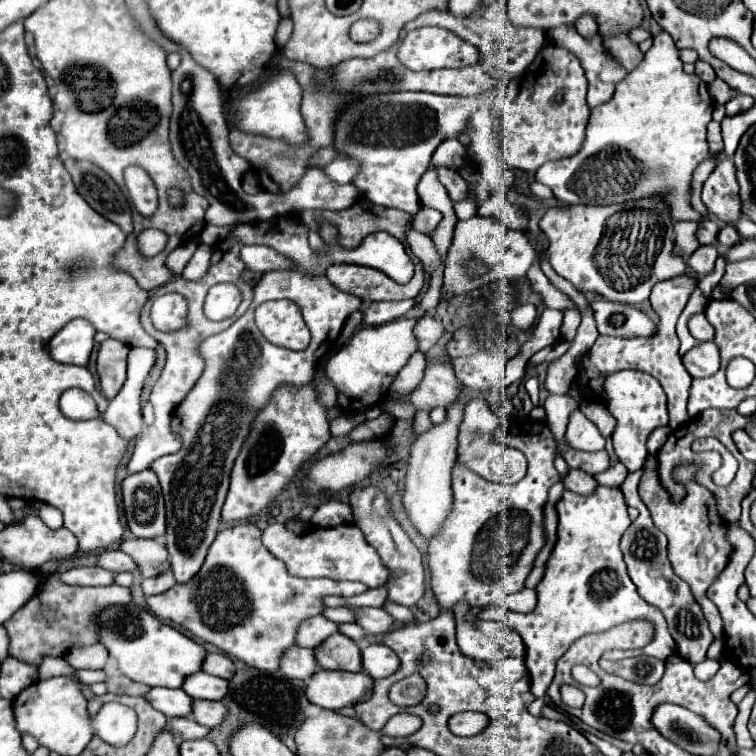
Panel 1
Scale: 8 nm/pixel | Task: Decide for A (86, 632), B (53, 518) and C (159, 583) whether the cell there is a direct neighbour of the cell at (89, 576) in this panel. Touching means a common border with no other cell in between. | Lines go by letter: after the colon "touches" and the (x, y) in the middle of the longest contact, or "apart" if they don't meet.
A: touches (81, 585)
B: apart
C: apart

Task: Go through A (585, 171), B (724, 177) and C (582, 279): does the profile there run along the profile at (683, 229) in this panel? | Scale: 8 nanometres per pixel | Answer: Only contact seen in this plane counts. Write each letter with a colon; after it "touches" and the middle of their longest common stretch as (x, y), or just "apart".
A: touches (686, 220)
B: apart
C: touches (674, 244)

